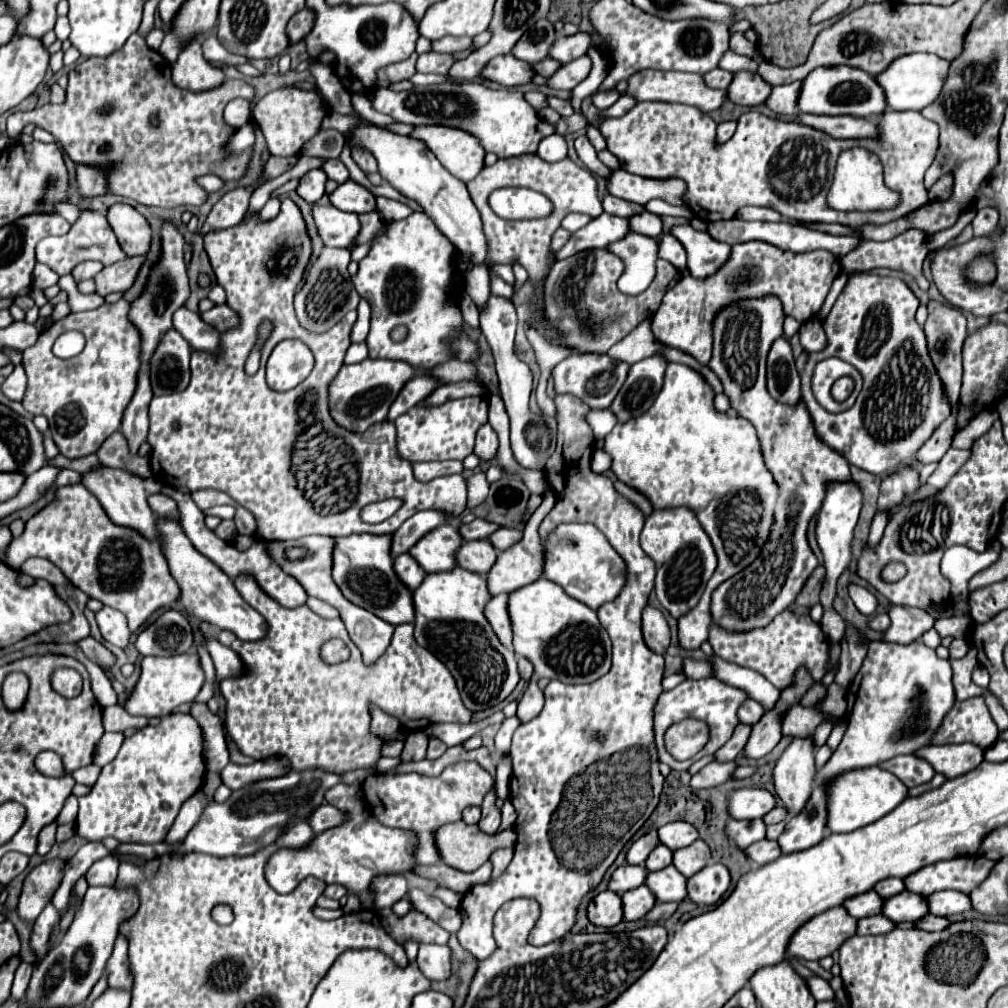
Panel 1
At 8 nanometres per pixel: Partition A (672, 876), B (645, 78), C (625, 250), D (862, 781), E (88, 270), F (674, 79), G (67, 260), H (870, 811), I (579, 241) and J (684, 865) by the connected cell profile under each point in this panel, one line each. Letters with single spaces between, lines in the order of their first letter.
A
B F
C
D H
E
G
I
J

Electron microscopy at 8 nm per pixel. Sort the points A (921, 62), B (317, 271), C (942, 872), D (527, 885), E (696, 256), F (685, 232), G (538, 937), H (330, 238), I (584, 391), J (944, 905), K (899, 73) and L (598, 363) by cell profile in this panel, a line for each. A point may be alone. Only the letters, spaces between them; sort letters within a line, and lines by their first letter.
A K
B
C
D G
E F
H
I L
J

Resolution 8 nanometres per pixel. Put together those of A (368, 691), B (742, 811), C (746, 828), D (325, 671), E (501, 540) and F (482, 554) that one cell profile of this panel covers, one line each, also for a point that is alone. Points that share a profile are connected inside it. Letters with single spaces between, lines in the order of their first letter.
A D
B
C
E
F

